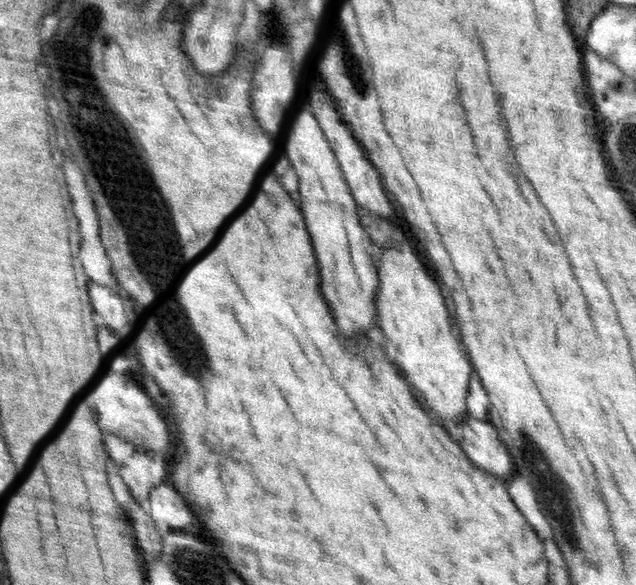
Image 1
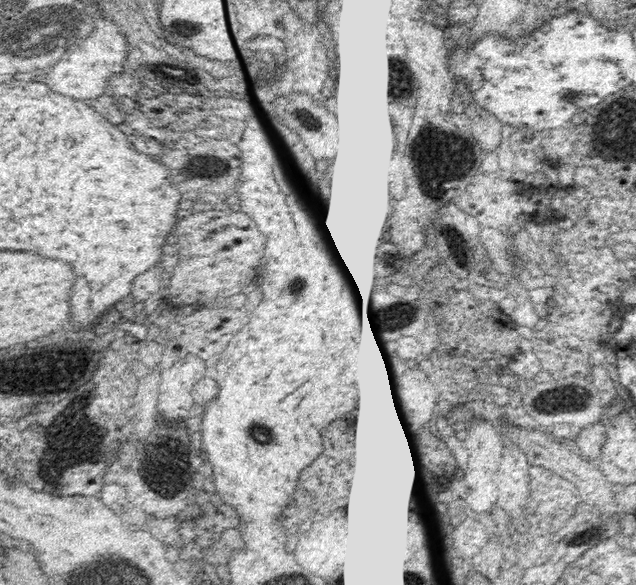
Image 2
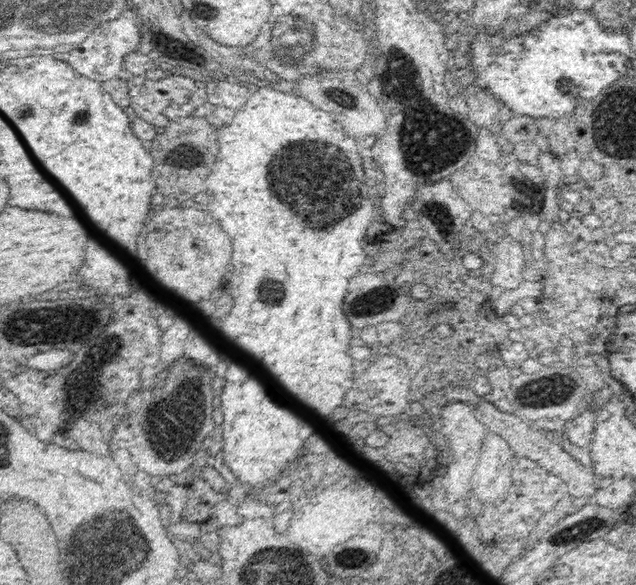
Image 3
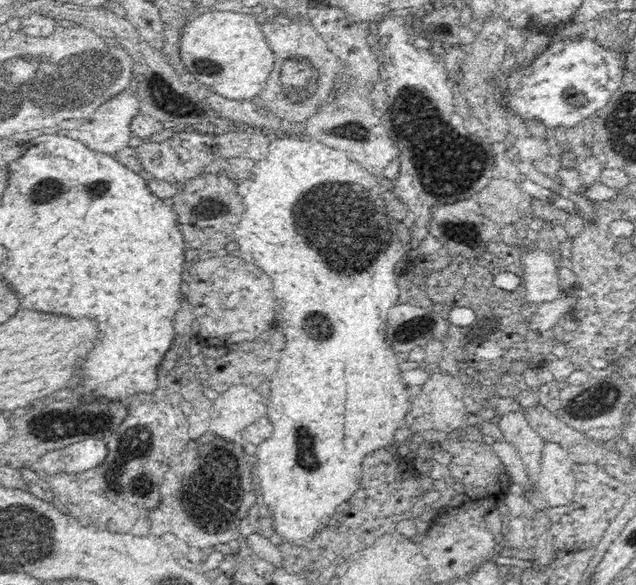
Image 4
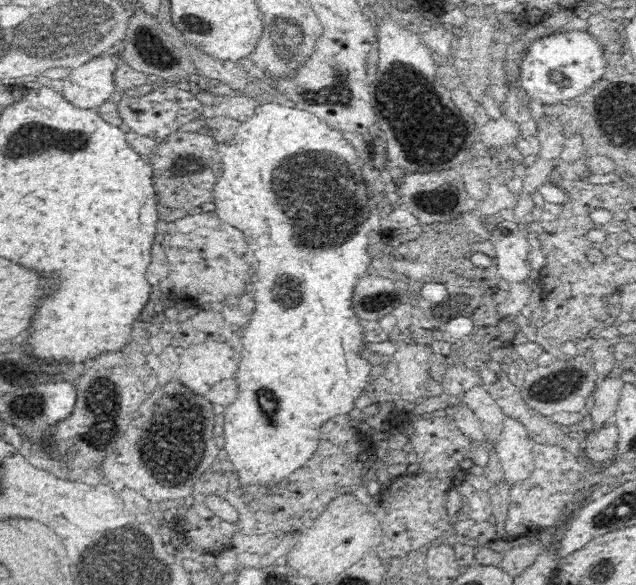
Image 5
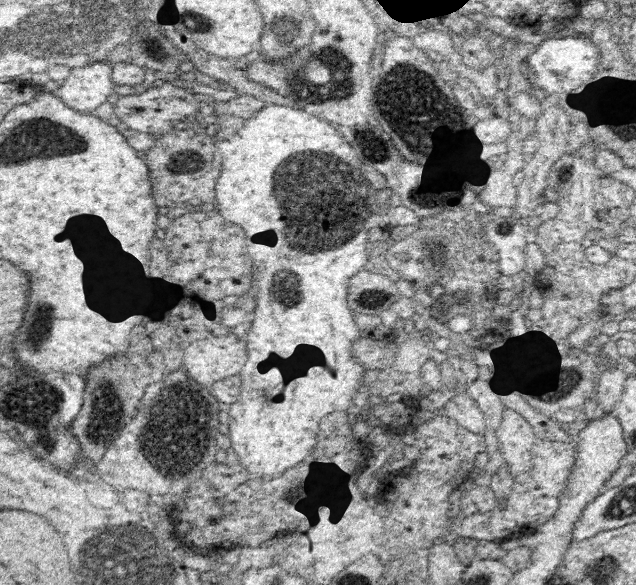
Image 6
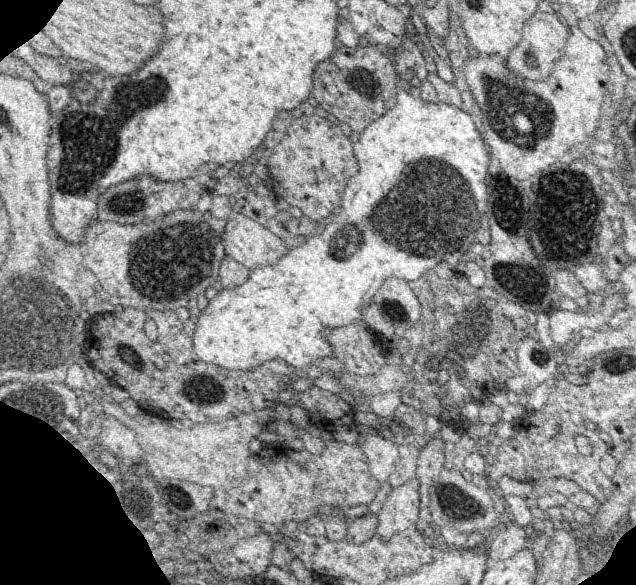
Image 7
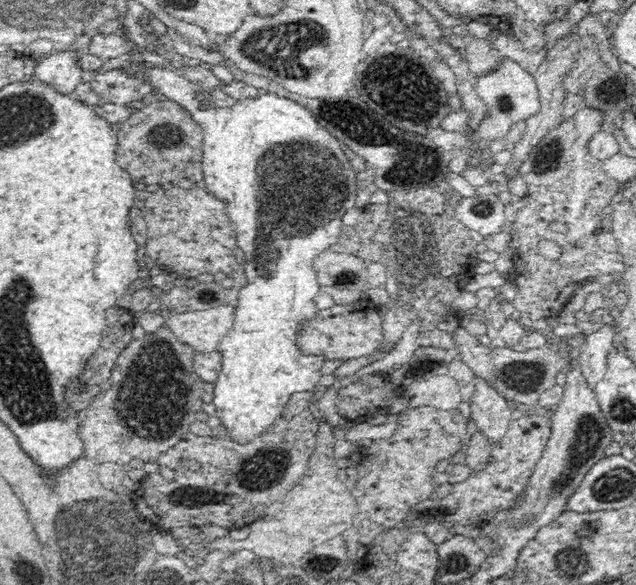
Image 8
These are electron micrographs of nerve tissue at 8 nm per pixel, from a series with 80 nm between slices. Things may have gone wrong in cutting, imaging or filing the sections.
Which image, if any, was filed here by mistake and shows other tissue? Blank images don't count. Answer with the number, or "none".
1

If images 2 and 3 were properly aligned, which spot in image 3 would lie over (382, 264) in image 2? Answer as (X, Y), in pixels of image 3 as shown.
(372, 247)

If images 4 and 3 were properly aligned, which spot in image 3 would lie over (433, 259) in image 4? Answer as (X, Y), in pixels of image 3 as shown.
(403, 228)

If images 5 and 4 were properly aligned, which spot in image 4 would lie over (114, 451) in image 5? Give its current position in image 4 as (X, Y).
(155, 496)

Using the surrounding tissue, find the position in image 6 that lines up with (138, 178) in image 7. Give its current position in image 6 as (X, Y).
(96, 388)

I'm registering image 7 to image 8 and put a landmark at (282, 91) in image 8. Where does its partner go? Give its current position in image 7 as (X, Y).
(481, 130)

